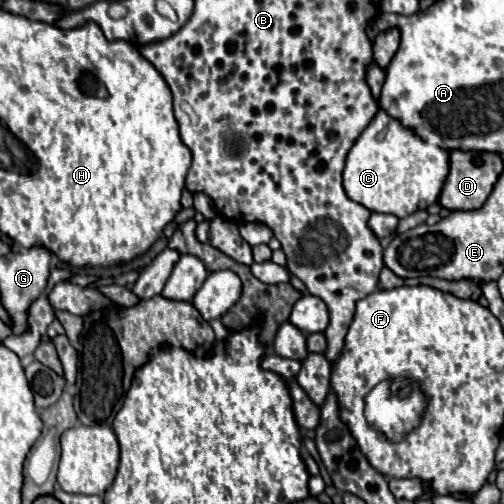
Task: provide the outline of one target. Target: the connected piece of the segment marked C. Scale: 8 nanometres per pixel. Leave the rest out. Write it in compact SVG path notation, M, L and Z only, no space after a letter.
M379 109L371 125L359 135L345 159L343 189L347 197L369 211L407 217L417 209L437 203L439 189L447 179L447 153L437 145L419 141L411 129L403 129L399 121L387 117Z

